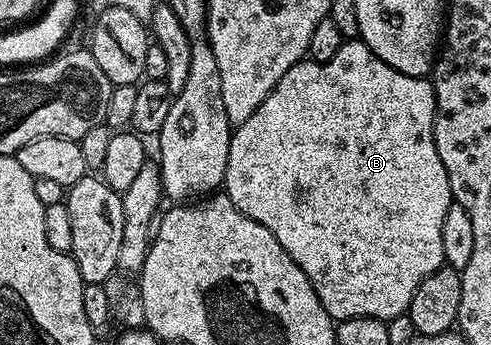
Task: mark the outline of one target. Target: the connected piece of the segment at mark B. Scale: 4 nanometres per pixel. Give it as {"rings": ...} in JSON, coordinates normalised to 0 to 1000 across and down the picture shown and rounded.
{"rings":[[[703,116],[697,139],[674,174],[640,180],[621,174],[599,186],[566,243],[517,313],[517,336],[501,348],[491,365],[479,368],[468,406],[468,452],[456,501],[454,559],[462,562],[470,586],[495,620],[509,626],[509,638],[525,638],[534,661],[548,667],[582,719],[582,730],[623,788],[640,846],[648,846],[648,870],[656,870],[656,893],[686,936],[715,922],[768,922],[774,933],[790,933],[831,907],[835,870],[843,870],[843,846],[851,846],[851,823],[868,812],[884,786],[906,768],[900,730],[900,635],[925,591],[916,522],[908,510],[908,487],[900,487],[900,464],[892,452],[892,429],[884,406],[880,362],[888,354],[888,281],[884,255],[872,226],[827,220],[794,186],[786,186],[741,122],[731,116]]]}

